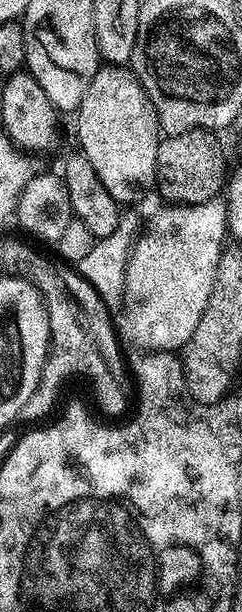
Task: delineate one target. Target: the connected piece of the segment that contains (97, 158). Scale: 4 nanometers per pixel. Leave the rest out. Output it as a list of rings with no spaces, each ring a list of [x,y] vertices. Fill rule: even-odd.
[[[124,65],[101,66],[94,73],[90,89],[86,89],[86,97],[82,97],[74,118],[79,154],[94,165],[98,181],[106,185],[106,193],[110,193],[116,203],[136,203],[155,188],[162,132],[154,105],[132,70]]]

